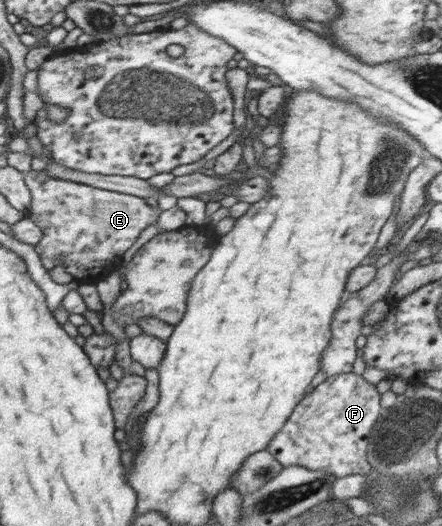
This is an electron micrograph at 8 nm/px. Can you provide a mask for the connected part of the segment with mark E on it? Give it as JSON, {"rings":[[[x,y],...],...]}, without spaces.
{"rings":[[[45,170],[28,171],[24,181],[31,194],[31,207],[25,216],[43,230],[41,241],[34,245],[43,267],[49,271],[61,262],[65,273],[75,280],[102,275],[109,264],[117,264],[141,230],[157,225],[163,212],[159,206],[153,212],[141,197],[53,178]]]}

